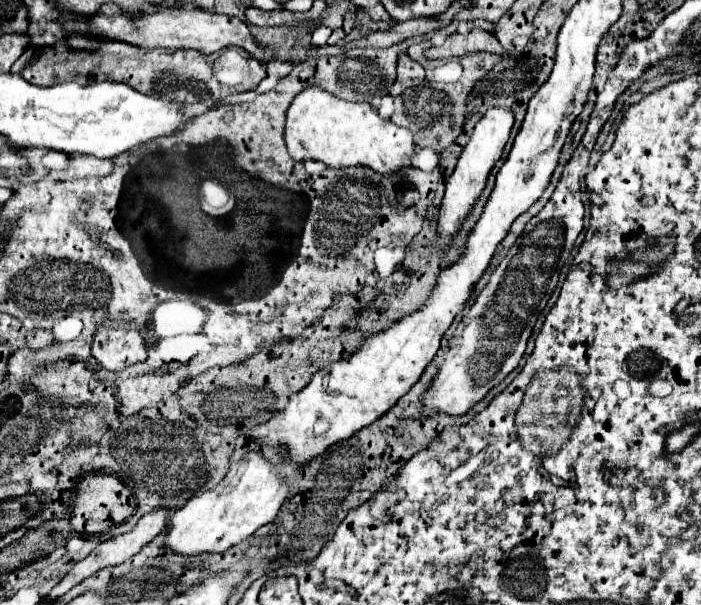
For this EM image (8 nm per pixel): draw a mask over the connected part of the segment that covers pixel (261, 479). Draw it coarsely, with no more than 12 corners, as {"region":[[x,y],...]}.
{"region":[[254,452],[190,498],[164,548],[226,552],[272,522],[288,494]]}

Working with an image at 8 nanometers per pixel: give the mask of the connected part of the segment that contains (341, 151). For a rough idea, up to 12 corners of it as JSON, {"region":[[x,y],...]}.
{"region":[[320,88],[288,108],[288,152],[328,168],[408,168],[412,134]]}

